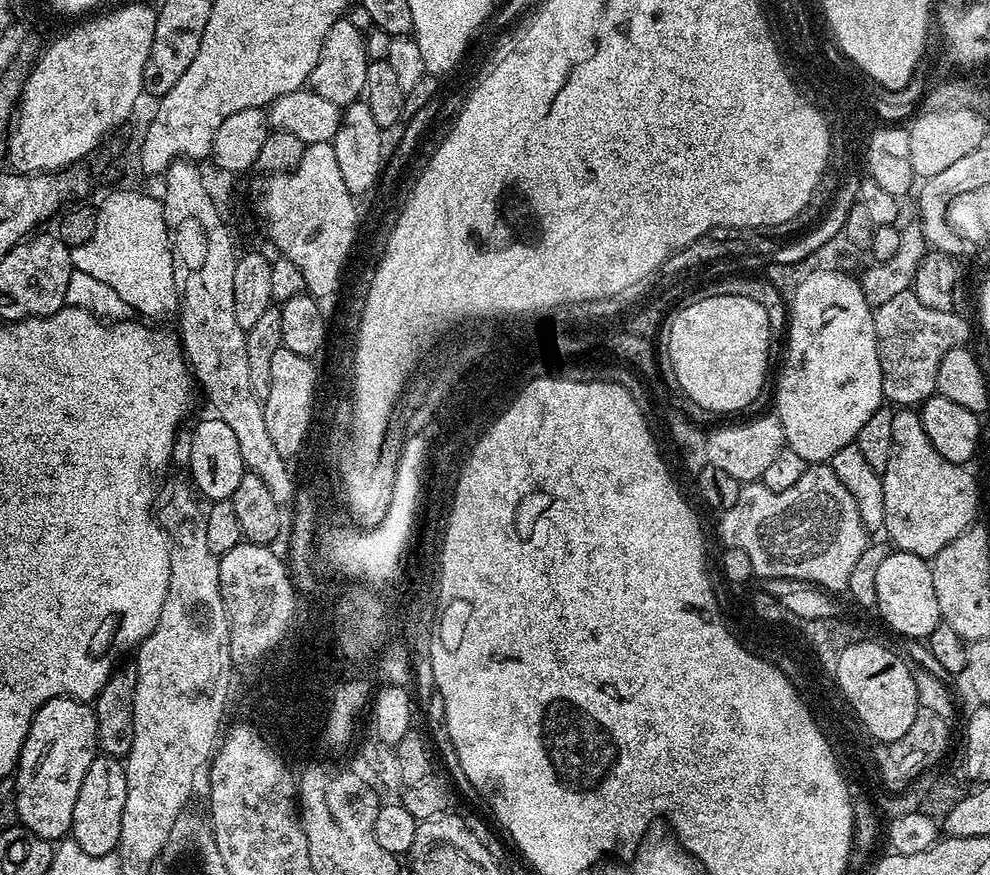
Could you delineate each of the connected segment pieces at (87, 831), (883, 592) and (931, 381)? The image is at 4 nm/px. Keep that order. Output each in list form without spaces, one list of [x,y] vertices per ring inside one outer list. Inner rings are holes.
[[[97,755],[82,778],[82,790],[78,790],[78,802],[74,802],[71,839],[86,850],[86,854],[110,856],[119,849],[122,834],[122,810],[126,810],[126,770],[115,756]]]
[[[899,550],[889,551],[886,562],[878,569],[878,602],[880,616],[896,632],[904,636],[926,638],[942,623],[938,598],[934,595],[932,566],[918,554]]]
[[[909,290],[890,298],[890,302],[882,302],[882,306],[874,309],[874,334],[880,369],[884,375],[885,401],[892,406],[919,406],[937,395],[938,366],[942,366],[942,358],[946,358],[950,350],[965,347],[972,336],[972,328],[964,314],[934,310],[934,306],[926,306],[918,300],[915,292]]]

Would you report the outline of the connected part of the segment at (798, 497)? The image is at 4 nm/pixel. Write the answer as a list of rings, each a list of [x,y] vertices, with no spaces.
[[[824,462],[813,463],[786,490],[775,492],[763,482],[745,483],[738,500],[723,509],[721,516],[723,543],[742,550],[757,577],[803,580],[829,594],[847,589],[850,574],[870,543],[870,532],[858,514],[856,500]]]

